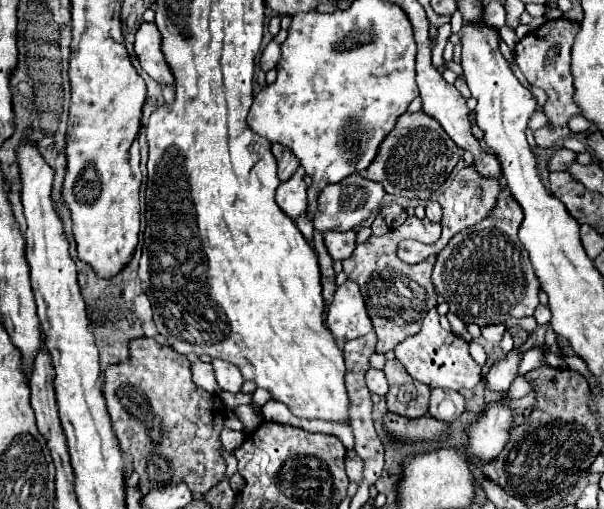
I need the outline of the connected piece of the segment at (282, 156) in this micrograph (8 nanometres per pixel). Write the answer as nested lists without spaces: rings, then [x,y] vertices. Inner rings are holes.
[[[272,144],[272,154],[278,162],[278,178],[288,180],[296,172],[298,160],[294,158],[294,154],[290,154],[290,150],[286,150],[284,146],[278,146],[278,144]]]

